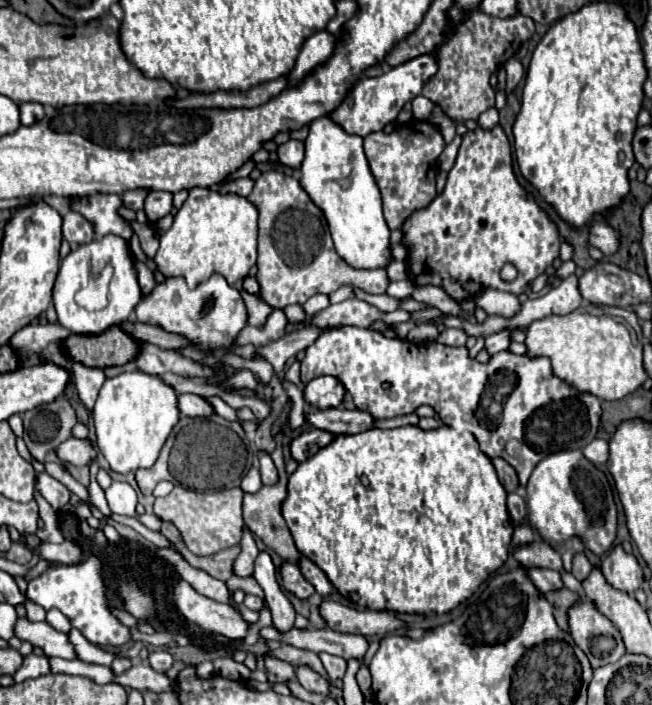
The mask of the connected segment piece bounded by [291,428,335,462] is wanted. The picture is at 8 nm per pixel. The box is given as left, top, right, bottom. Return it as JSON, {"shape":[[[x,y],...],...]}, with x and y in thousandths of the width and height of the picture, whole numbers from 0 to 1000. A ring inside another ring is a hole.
{"shape":[[[474,610],[462,618],[456,618],[449,627],[446,627],[446,647],[456,652],[456,655],[468,655],[474,647],[480,647],[486,638],[492,638],[495,633],[502,633],[514,618],[502,610]]]}

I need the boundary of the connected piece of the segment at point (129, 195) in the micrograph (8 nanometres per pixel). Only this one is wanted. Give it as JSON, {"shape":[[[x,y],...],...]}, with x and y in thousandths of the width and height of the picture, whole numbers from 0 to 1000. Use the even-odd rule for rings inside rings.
{"shape":[[[198,270],[189,275],[189,289],[201,298],[216,298],[225,275],[229,275],[225,270]]]}

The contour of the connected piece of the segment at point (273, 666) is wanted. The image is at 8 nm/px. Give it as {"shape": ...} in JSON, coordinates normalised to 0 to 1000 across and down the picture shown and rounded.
{"shape":[[[410,930],[410,962],[413,962],[413,970],[440,970],[446,965],[452,965],[452,948],[440,939],[431,939],[431,936],[422,936],[422,933],[413,933]]]}

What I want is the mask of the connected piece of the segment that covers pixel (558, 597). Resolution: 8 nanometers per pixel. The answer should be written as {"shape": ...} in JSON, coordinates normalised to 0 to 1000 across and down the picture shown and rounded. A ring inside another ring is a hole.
{"shape":[[[870,834],[842,840],[842,843],[836,843],[836,845],[839,845],[839,851],[842,851],[845,860],[848,860],[848,871],[851,871],[851,879],[854,879],[854,885],[857,885],[857,891],[867,894],[867,896],[873,896],[870,865],[873,865],[879,857],[885,857],[885,854],[891,851],[891,845],[882,843],[882,840],[876,840],[876,837],[870,837]]]}

